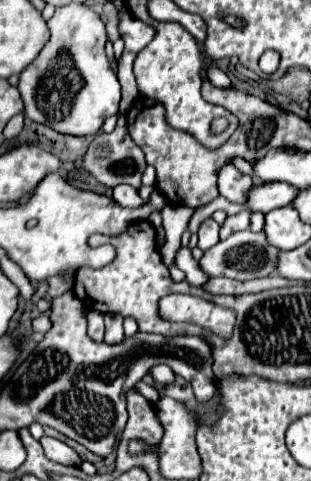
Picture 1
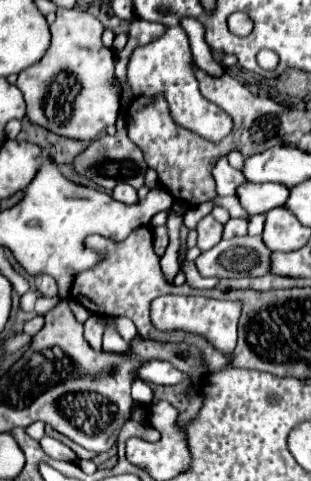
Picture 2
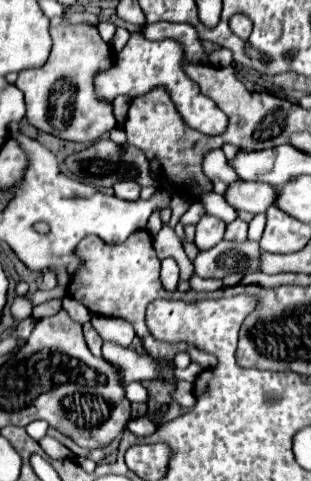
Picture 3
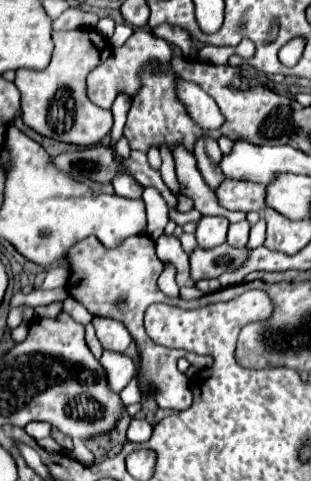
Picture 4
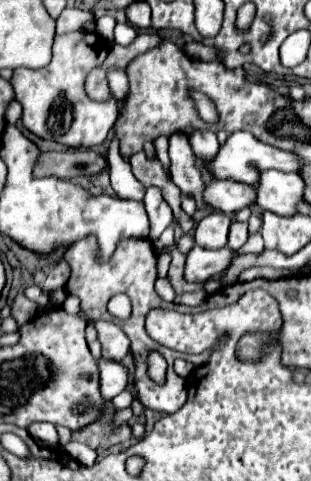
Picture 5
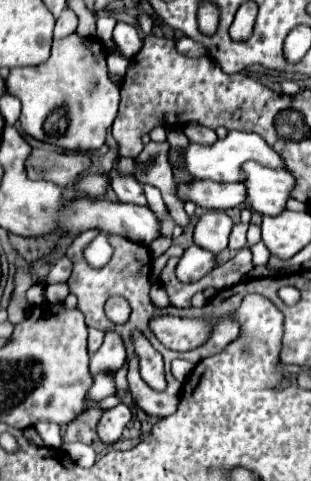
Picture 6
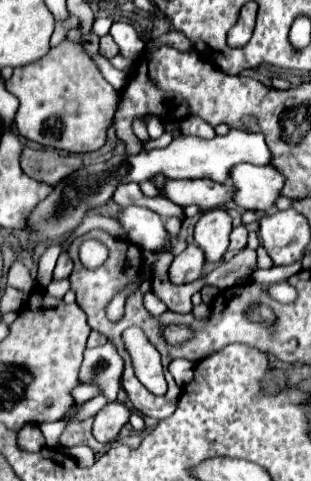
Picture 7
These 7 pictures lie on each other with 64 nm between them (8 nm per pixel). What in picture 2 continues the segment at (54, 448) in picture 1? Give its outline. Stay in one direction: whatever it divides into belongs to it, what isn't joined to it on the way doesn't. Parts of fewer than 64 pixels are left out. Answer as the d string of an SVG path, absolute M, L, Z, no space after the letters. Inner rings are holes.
M44 436L44 438L40 440L40 446L42 450L44 450L44 453L48 454L50 458L64 460L64 462L76 462L76 460L78 460L76 454L74 454L66 444L62 444L62 442L58 442L58 440L50 438L50 436Z

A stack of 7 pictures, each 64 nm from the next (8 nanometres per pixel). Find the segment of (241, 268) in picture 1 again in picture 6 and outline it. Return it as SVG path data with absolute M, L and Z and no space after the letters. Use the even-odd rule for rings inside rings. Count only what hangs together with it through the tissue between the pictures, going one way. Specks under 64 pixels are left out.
M192 244L180 258L176 276L180 276L182 282L196 282L204 278L214 266L216 266L216 254Z

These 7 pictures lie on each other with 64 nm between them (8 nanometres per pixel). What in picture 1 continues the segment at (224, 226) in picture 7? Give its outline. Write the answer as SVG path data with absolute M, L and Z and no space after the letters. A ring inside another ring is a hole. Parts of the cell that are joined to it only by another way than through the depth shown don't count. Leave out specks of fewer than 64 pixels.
M206 218L198 230L198 248L208 250L214 244L218 244L218 240L220 240L218 230L220 230L220 224L216 224L212 218Z

